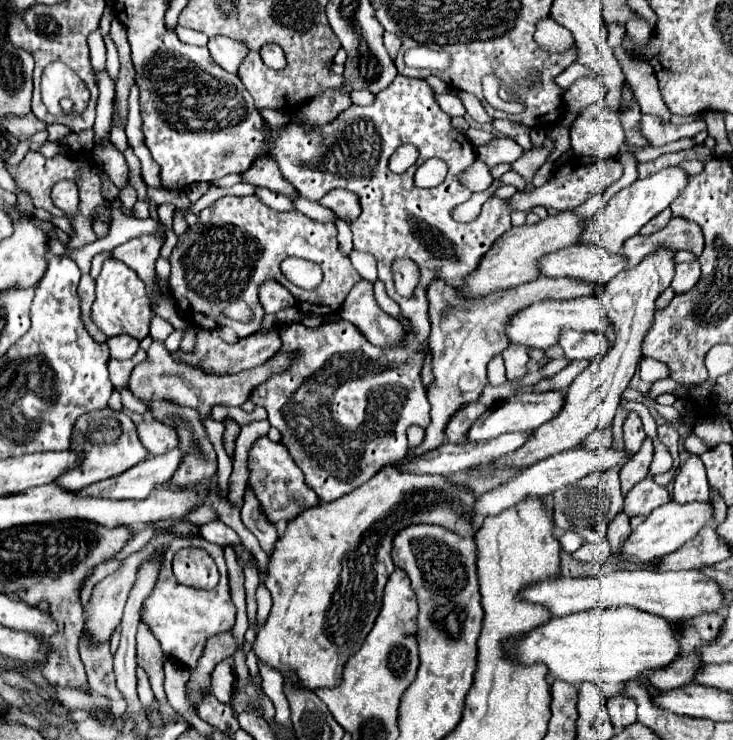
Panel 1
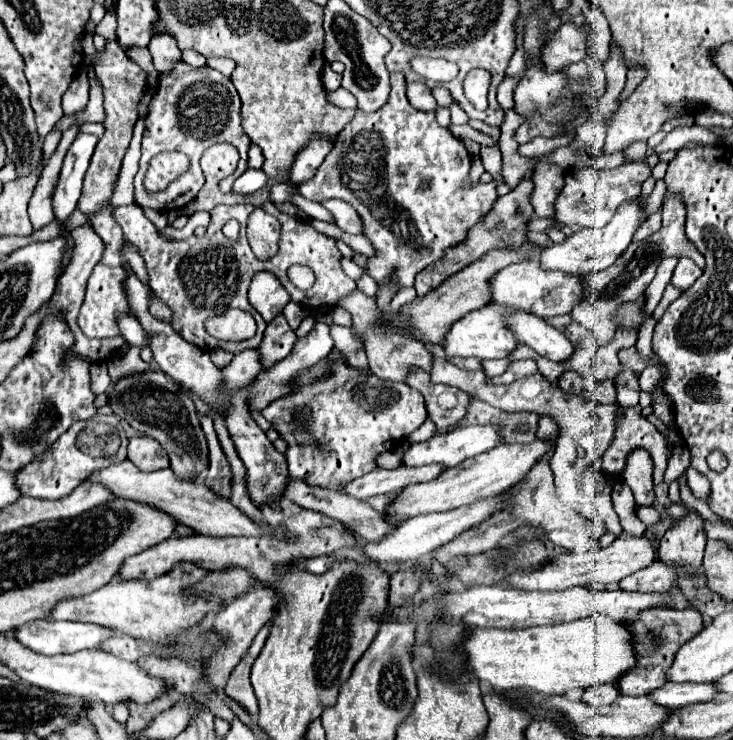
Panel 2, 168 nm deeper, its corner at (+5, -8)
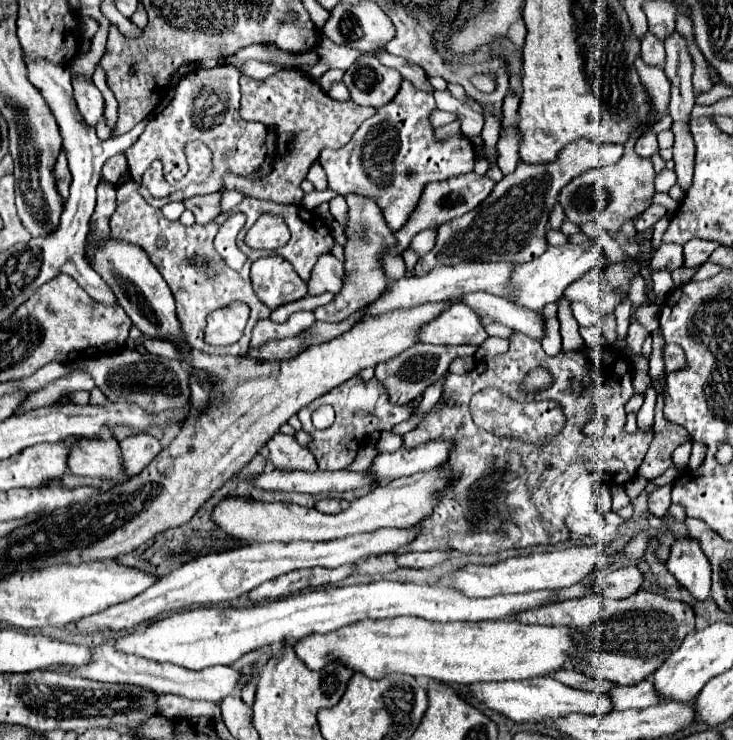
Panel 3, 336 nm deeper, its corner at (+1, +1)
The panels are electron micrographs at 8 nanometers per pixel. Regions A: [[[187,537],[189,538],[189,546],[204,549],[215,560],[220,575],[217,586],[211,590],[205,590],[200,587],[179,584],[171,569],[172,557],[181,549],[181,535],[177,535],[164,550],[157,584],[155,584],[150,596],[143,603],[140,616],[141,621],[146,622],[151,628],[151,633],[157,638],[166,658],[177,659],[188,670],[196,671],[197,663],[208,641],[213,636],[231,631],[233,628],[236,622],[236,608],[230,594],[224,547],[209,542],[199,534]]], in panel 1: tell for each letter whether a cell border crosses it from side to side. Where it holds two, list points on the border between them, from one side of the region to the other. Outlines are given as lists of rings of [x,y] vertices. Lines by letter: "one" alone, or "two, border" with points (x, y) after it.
A: one

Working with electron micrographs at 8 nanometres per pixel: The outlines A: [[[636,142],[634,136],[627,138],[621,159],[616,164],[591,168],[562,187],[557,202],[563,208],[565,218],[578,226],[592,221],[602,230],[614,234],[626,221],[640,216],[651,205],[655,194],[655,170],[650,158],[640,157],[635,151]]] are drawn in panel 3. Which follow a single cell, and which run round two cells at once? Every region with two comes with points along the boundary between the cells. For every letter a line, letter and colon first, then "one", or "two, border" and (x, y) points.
A: one

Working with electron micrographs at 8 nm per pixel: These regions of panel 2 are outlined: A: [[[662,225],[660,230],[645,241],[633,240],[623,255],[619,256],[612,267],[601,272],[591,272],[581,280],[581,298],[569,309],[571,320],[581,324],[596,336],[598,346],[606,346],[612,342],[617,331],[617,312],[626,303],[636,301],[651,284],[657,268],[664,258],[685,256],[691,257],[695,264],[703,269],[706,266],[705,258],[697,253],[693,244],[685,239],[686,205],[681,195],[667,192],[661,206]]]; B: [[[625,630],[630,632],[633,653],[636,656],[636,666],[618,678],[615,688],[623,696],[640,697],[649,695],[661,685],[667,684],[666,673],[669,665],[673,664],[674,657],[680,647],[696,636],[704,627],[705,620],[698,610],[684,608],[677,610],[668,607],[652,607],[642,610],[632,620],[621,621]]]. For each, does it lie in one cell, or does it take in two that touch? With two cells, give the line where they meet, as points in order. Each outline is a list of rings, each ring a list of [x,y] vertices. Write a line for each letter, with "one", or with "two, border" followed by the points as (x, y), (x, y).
A: one
B: one

